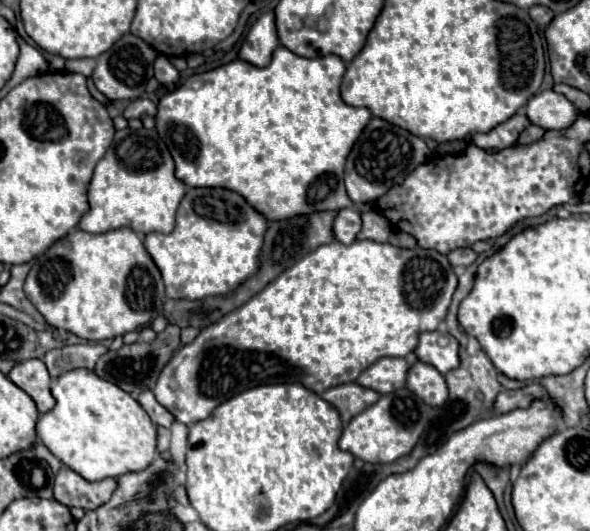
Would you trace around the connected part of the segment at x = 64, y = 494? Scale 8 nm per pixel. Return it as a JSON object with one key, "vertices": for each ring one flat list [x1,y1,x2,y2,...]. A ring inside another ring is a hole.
{"vertices":[[64,465,56,473,54,497,66,507,82,507,84,511,88,511,88,509,98,509,100,505,104,505,112,497,116,485,118,485,116,479,104,479,96,483,86,481,76,471]]}

